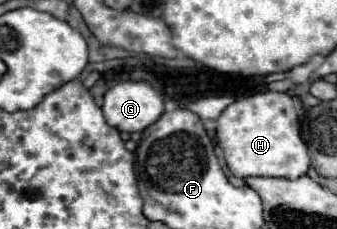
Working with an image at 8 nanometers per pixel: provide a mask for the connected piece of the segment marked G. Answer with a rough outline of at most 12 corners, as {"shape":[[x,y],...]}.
{"shape":[[143,81],[105,93],[105,121],[145,131],[163,115],[163,99]]}

